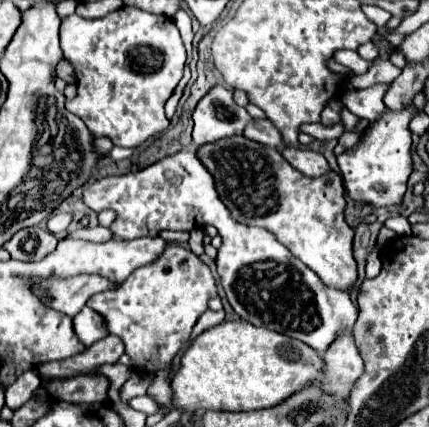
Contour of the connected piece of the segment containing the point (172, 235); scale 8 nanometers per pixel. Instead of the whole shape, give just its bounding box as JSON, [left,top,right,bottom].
[159,230,190,243]

